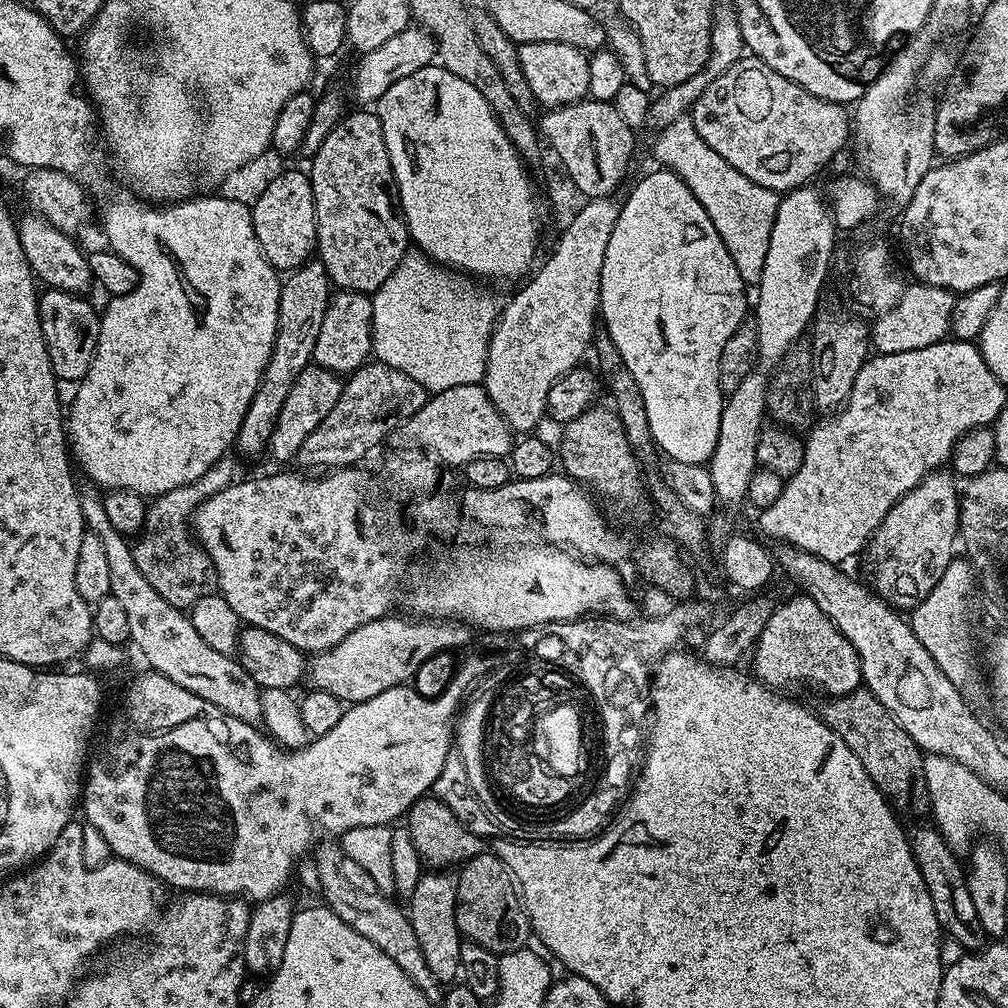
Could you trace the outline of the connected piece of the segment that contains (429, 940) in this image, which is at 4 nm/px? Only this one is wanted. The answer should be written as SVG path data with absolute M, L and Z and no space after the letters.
M428 870L428 873L421 875L416 881L412 895L407 897L406 911L408 914L408 921L414 926L414 935L418 938L418 946L422 948L422 958L426 960L426 966L430 966L430 970L436 975L436 977L442 982L452 982L457 979L460 970L460 946L462 943L462 937L458 926L456 925L456 876L448 870Z

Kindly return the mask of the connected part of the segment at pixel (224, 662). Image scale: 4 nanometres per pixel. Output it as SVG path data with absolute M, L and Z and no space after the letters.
M91 482L85 485L80 488L80 505L84 523L98 538L102 538L102 547L106 549L106 559L110 565L110 594L118 598L118 603L125 608L126 623L130 626L131 643L133 645L136 643L137 650L148 659L147 667L153 672L161 672L163 676L170 678L170 682L190 690L190 694L198 694L198 698L206 698L206 702L214 702L214 706L218 706L226 714L247 724L259 725L262 721L260 685L254 682L254 678L250 678L250 674L240 665L235 655L227 656L214 650L214 646L210 646L202 639L202 634L198 634L191 619L181 609L166 602L166 598L162 598L158 590L154 590L154 586L150 586L150 582L142 578L142 570L138 570L138 566L132 561L132 544L121 532L114 530L114 526L110 526L110 518L106 518L106 506L101 489Z

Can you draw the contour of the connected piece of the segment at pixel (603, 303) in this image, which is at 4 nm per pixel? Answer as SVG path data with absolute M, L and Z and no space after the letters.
M655 170L649 176L644 176L632 188L628 197L623 197L618 214L618 222L614 222L614 234L610 234L610 242L606 242L606 262L602 262L602 282L600 283L599 315L608 325L608 337L618 346L618 354L622 354L622 362L626 362L626 370L634 374L634 382L638 382L638 390L642 390L642 402L646 402L646 418L650 422L650 434L654 438L657 449L667 459L691 464L707 465L714 454L714 446L718 442L718 426L722 422L722 410L726 399L720 391L718 374L722 346L730 342L730 334L740 329L750 312L750 296L747 296L746 285L742 274L738 274L738 266L734 266L734 258L730 258L730 250L726 250L726 242L718 238L718 230L714 230L714 222L702 210L702 202L690 194L690 186L678 178L678 174L667 170Z

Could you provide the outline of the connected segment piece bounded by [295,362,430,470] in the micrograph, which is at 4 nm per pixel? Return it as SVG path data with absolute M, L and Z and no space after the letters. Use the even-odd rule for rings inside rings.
M369 362L357 368L344 380L344 389L334 402L334 410L322 418L318 430L302 442L295 463L304 470L331 470L347 468L361 463L371 448L380 444L387 432L395 433L404 421L410 419L428 401L430 393L414 382L402 370L379 362ZM301 464L301 465L300 465Z

